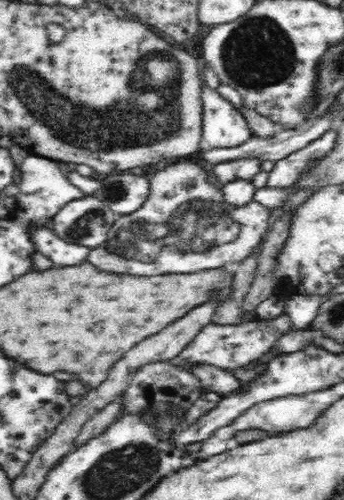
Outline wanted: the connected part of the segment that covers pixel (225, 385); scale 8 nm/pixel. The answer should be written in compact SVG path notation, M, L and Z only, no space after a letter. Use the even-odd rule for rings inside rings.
M202 365L200 367L195 367L195 366L184 366L184 367L191 368L193 373L195 373L199 377L199 380L202 382L204 389L207 389L207 391L215 391L217 395L220 395L222 397L224 397L225 395L230 395L230 394L239 392L240 390L243 390L249 384L248 382L242 383L242 381L238 381L238 379L234 377L234 373L232 372L232 370L220 369L212 365Z

